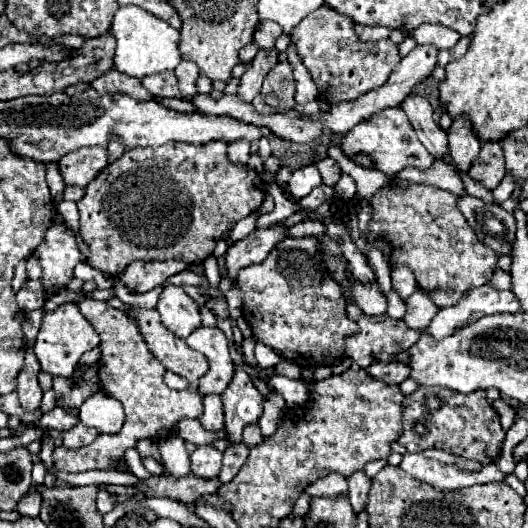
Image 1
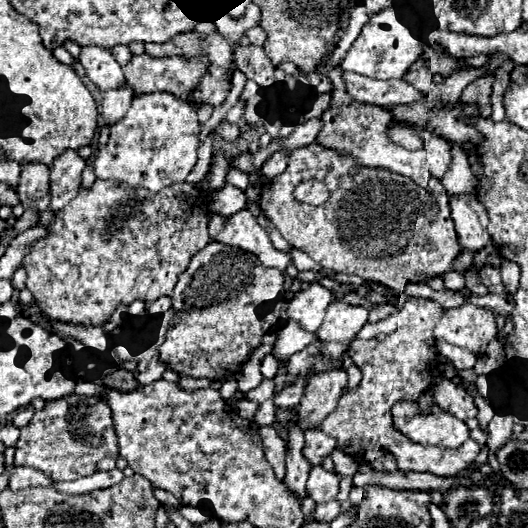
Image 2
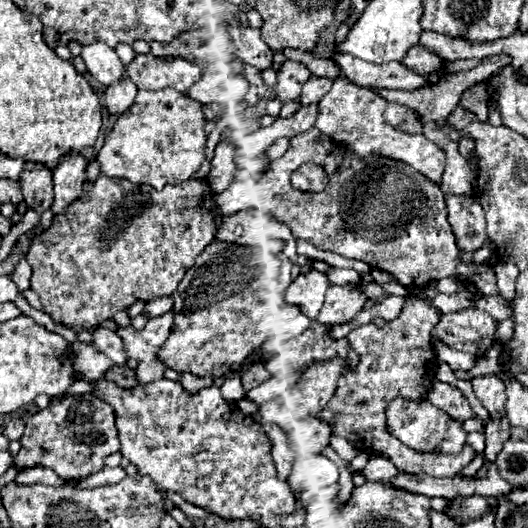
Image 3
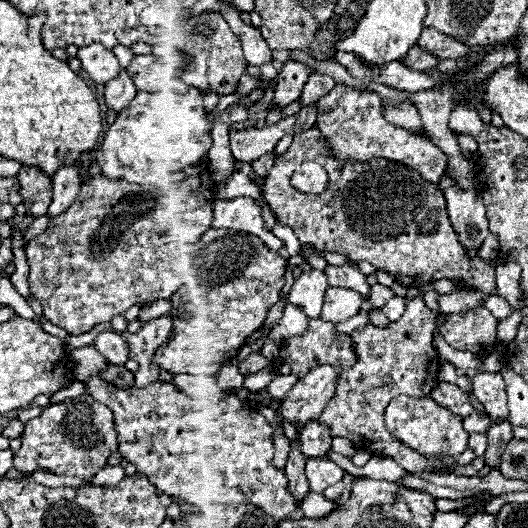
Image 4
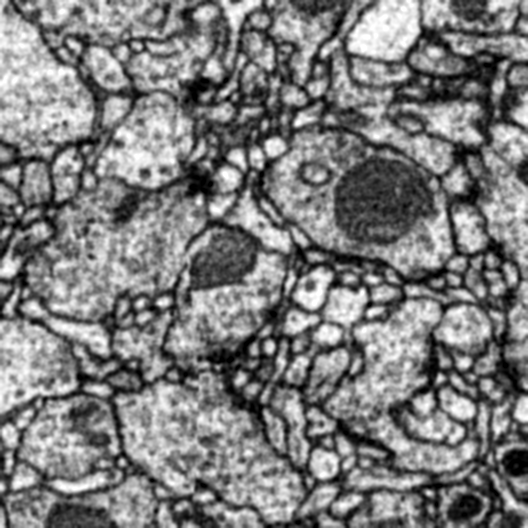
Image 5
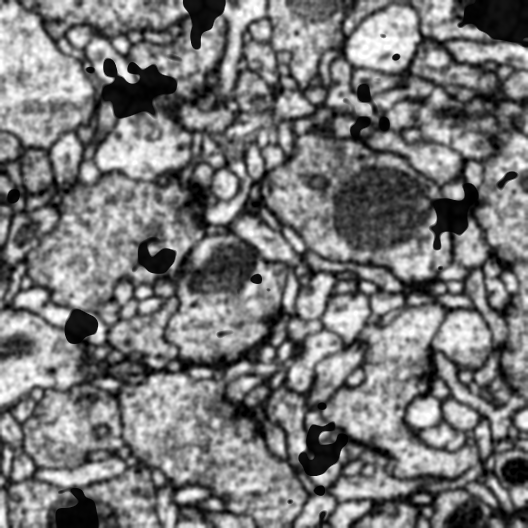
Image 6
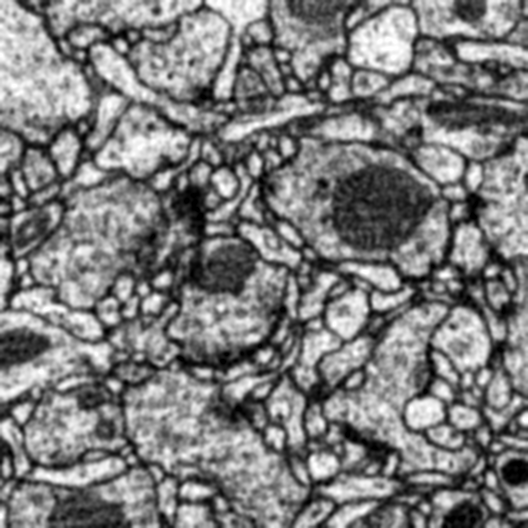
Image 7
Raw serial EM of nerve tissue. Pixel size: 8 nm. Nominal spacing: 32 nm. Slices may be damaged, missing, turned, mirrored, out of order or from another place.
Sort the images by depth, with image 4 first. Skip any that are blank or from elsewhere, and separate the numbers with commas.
4, 3, 2, 5, 6, 7, 1

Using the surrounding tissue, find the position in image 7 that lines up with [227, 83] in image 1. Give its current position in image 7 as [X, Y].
[300, 83]

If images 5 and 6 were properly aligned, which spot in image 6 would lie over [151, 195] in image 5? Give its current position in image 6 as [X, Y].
[151, 186]

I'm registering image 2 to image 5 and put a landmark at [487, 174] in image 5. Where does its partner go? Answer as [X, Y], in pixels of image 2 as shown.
[488, 174]

